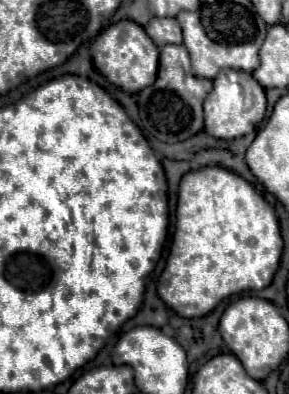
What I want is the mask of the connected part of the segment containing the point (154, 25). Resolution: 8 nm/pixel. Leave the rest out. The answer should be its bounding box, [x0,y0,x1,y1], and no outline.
[147,18,181,46]

